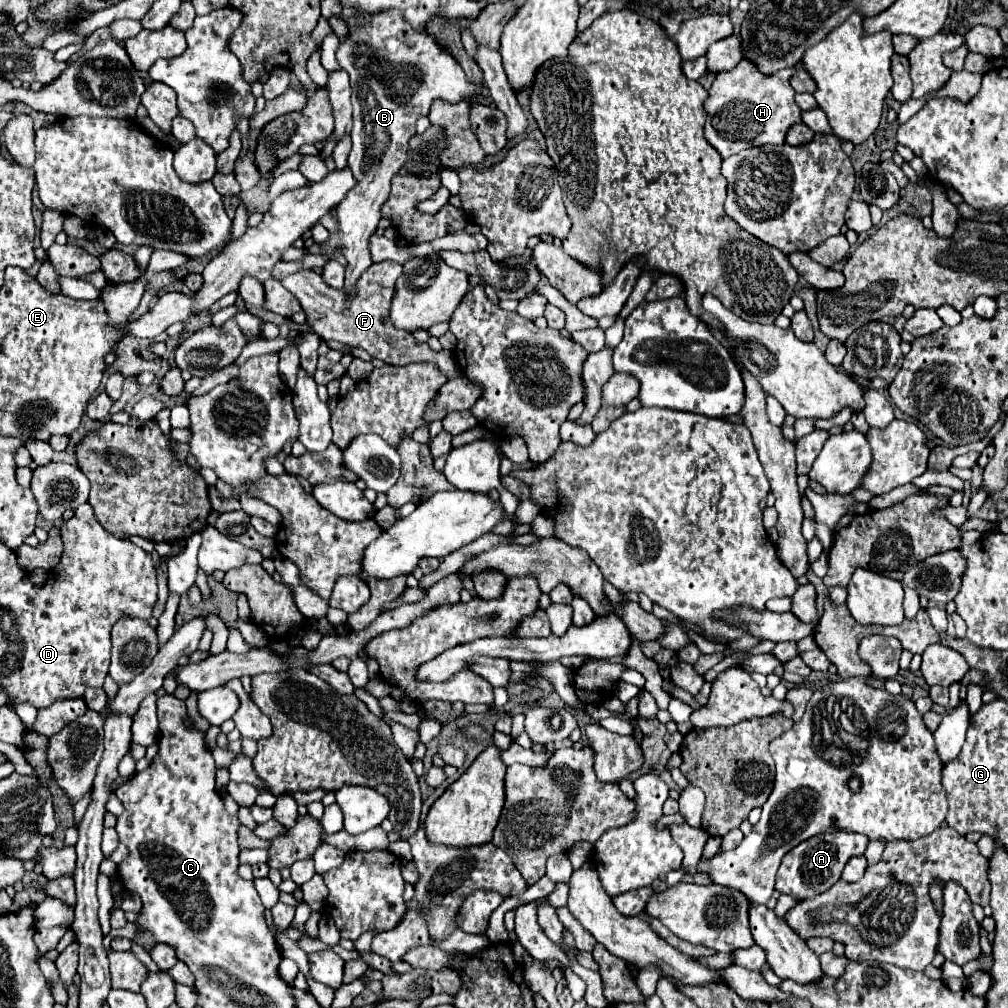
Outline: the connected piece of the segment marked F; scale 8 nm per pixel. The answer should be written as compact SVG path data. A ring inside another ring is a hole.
M382 262L382 264L372 264L368 270L364 270L364 274L358 278L356 282L356 296L352 300L348 298L348 292L342 288L332 288L328 286L314 270L302 270L296 272L292 276L286 276L282 280L282 284L298 298L298 302L302 304L302 310L308 316L308 324L312 326L312 330L322 338L322 340L336 340L348 346L358 346L362 350L366 350L372 358L378 358L386 364L396 364L396 366L406 366L406 364L414 364L414 362L436 362L438 368L448 376L448 378L456 378L456 374L460 374L460 366L456 366L456 355L448 350L442 352L434 352L428 348L428 344L418 342L410 332L406 330L398 330L392 326L390 322L390 308L392 296L395 293L396 278L402 274L402 266L396 262Z

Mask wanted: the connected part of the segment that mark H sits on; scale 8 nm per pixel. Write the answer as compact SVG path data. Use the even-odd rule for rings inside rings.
M742 60L732 72L722 72L714 78L710 90L708 90L708 100L704 102L706 110L706 126L704 126L704 136L712 148L718 150L722 158L728 158L740 150L752 148L752 146L764 146L764 144L782 144L786 138L786 132L792 124L800 122L800 108L794 102L794 90L790 86L790 76L802 68L800 64L794 68L784 68L772 76L764 76L756 70L756 66L748 60Z

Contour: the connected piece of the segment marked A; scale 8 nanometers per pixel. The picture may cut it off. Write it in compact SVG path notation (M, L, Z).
M828 832L828 834L814 836L810 840L804 840L782 858L782 864L776 876L776 890L780 894L788 894L796 898L796 902L814 898L826 892L828 888L832 888L832 884L840 880L840 874L846 862L852 856L862 856L866 846L868 846L868 838L864 834L852 834L852 832Z

